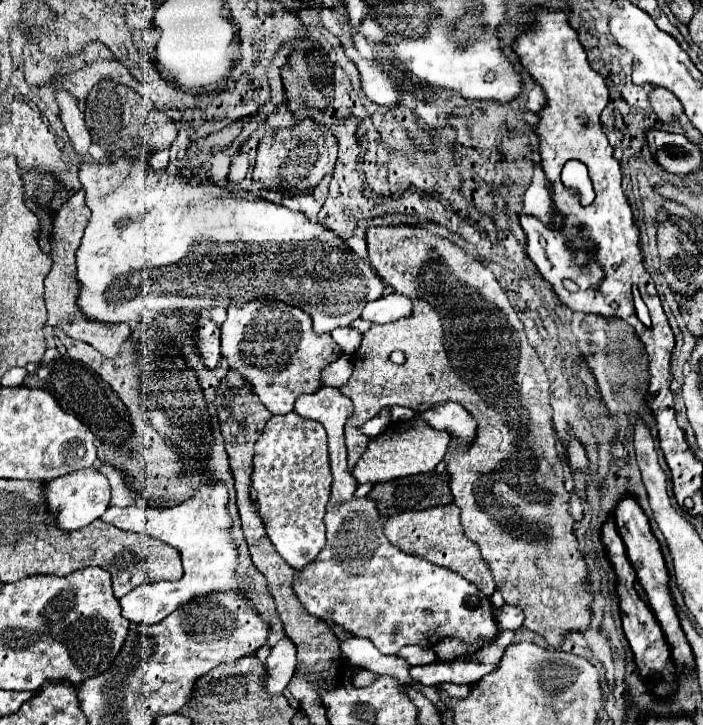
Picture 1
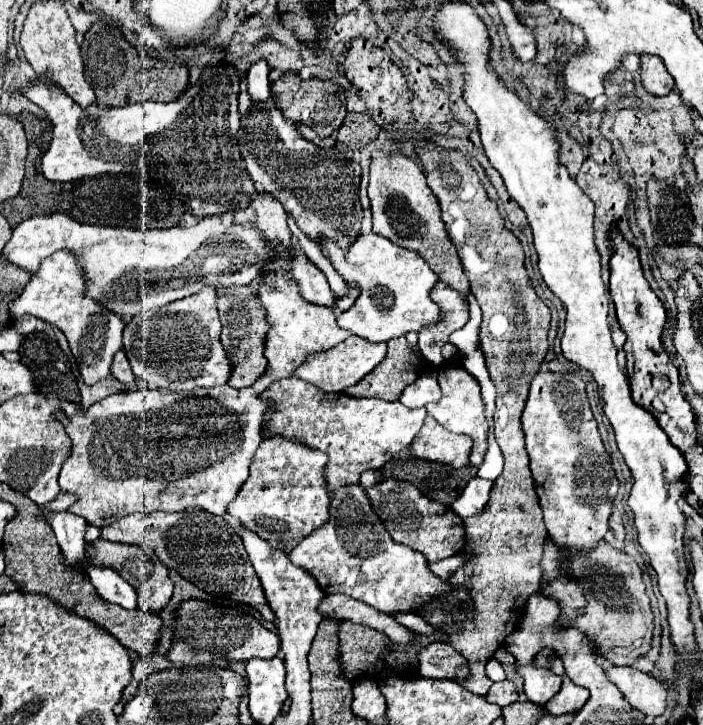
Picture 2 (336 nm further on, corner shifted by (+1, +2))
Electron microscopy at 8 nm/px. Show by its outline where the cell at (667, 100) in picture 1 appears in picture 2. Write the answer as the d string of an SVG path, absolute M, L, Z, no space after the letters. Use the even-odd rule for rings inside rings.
M642 55L640 57L640 67L642 67L642 85L650 95L664 97L664 95L668 95L672 91L674 79L666 71L660 57Z

